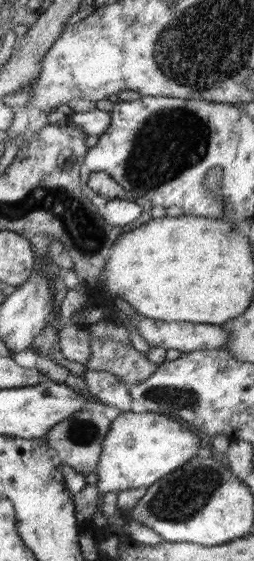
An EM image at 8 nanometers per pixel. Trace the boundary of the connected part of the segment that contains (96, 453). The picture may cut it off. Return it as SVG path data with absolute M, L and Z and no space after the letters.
M86 408L55 424L45 434L45 439L48 446L61 456L64 465L71 466L82 474L88 474L89 472L95 472L98 466L103 440L109 433L110 423L111 421L100 409Z

